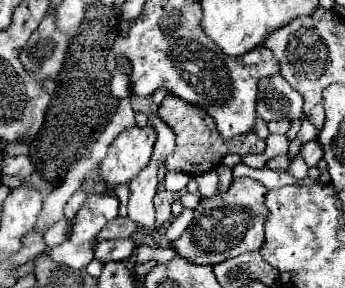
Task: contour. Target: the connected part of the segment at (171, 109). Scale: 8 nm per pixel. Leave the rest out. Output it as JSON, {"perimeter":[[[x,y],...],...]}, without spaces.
{"perimeter":[[[168,93],[168,97],[160,103],[158,115],[172,127],[176,135],[176,149],[174,153],[166,159],[166,169],[176,169],[176,171],[186,171],[190,175],[200,175],[210,169],[216,169],[226,153],[236,153],[240,157],[250,155],[250,153],[264,153],[266,141],[260,139],[256,133],[252,135],[238,135],[236,139],[222,139],[220,133],[216,131],[214,119],[206,113],[200,111],[200,107],[184,103],[184,99]]]}

